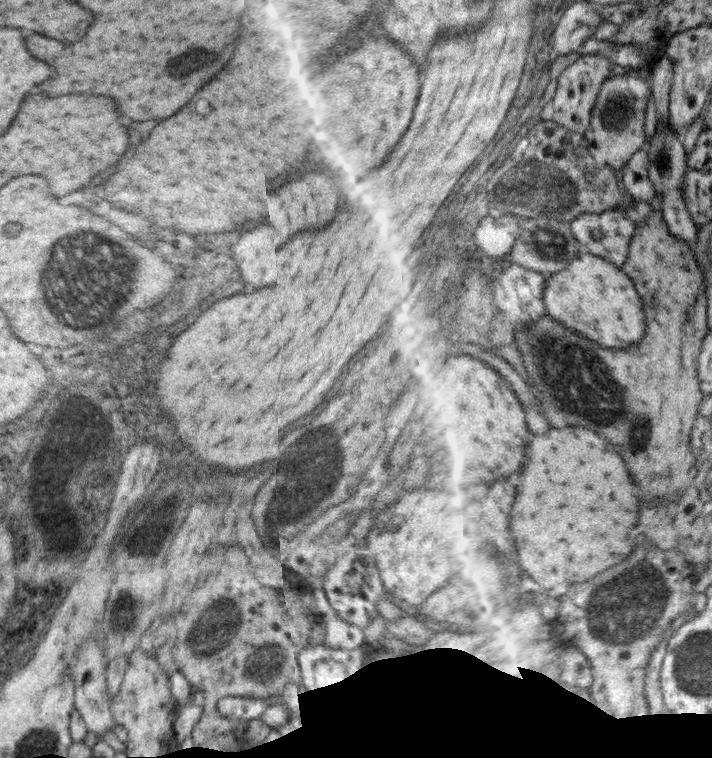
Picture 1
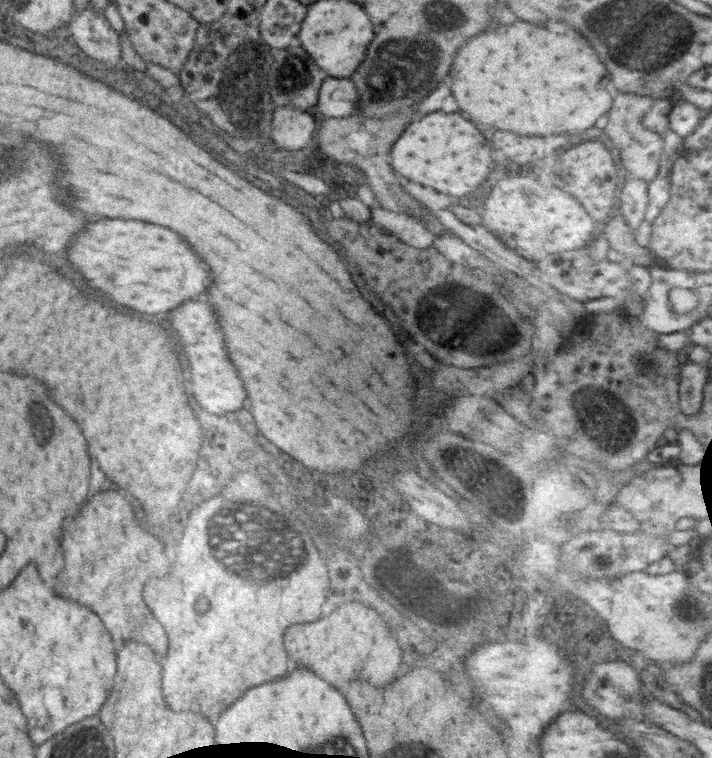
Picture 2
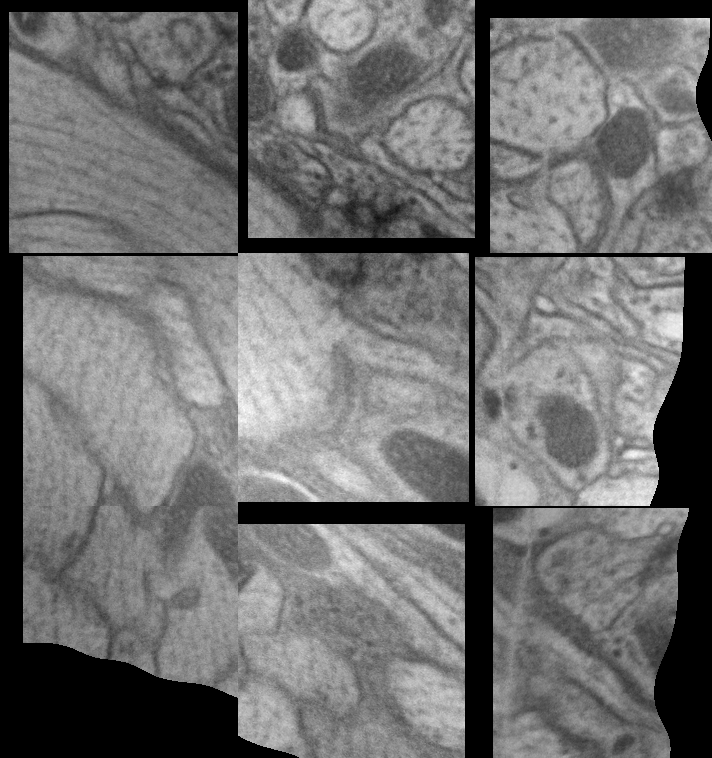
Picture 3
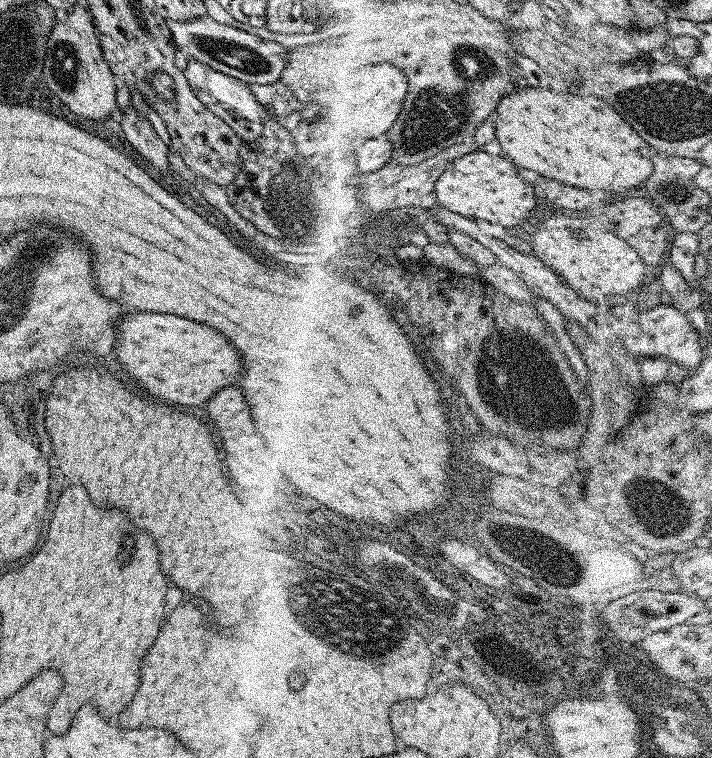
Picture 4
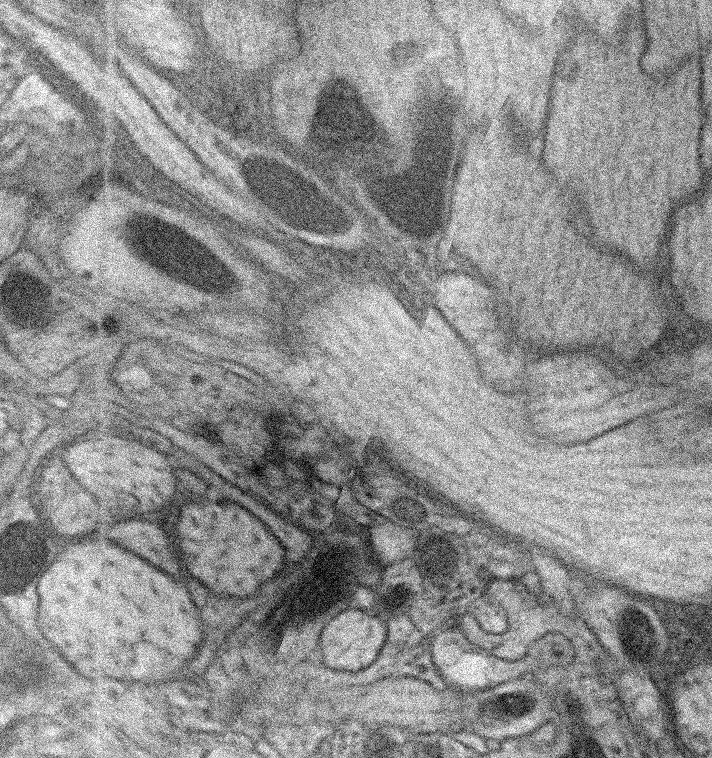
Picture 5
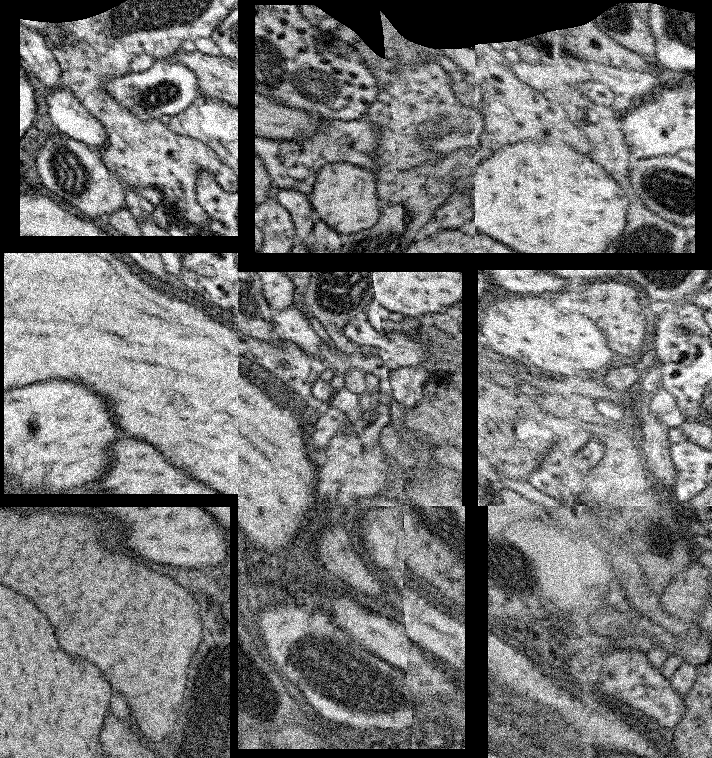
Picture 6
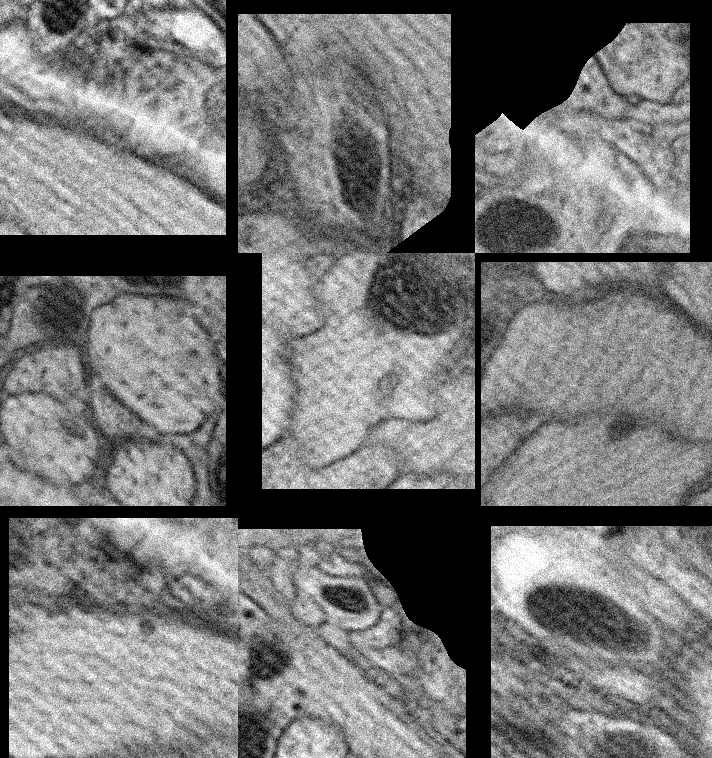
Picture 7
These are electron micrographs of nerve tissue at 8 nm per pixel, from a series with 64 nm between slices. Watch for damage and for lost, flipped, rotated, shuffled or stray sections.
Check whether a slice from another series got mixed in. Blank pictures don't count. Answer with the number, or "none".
none

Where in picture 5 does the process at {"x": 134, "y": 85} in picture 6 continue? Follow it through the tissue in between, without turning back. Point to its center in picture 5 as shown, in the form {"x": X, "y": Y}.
{"x": 511, "y": 709}

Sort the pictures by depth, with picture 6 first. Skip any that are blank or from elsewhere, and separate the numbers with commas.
6, 5, 3, 7, 4, 2, 1

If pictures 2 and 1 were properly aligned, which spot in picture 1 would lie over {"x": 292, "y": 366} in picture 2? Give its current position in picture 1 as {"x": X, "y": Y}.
{"x": 285, "y": 298}

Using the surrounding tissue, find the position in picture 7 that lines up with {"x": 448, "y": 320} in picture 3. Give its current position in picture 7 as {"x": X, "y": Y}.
{"x": 704, "y": 537}

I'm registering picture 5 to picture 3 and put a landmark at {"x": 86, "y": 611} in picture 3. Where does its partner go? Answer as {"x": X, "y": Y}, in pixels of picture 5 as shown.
{"x": 527, "y": 25}

